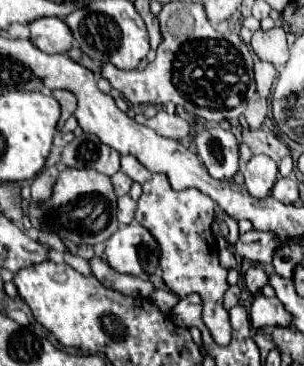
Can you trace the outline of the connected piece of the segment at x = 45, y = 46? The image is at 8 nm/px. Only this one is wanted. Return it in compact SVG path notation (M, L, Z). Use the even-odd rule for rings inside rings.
M39 18L29 24L31 42L45 54L67 54L73 44L73 34L61 18Z

